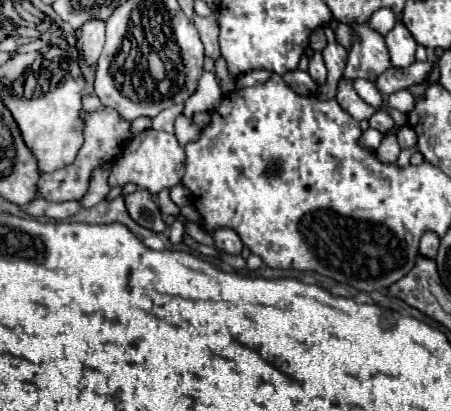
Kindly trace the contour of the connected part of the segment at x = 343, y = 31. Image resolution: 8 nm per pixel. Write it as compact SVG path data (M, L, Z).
M340 23L340 25L338 25L338 31L336 31L336 39L338 39L346 49L350 49L350 45L352 45L352 29L350 29L348 25Z

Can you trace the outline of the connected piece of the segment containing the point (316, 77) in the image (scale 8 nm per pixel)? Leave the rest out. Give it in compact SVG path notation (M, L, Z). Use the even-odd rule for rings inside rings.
M314 53L312 55L312 59L310 59L310 63L308 63L308 75L312 77L312 81L316 81L316 83L324 83L326 81L326 65L324 65L324 61L322 61L322 55L320 53Z

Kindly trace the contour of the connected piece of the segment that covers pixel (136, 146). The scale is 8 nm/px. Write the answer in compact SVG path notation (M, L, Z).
M146 129L136 137L132 137L130 143L124 145L120 157L114 163L110 185L124 187L126 183L136 183L138 187L148 189L152 195L156 195L162 189L170 189L178 185L182 181L182 175L184 175L184 149L176 141L176 137L166 131Z

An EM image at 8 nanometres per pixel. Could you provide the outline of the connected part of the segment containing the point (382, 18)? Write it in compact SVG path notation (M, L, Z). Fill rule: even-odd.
M378 9L370 17L370 27L376 29L378 33L382 33L382 35L386 35L394 25L396 25L396 15L390 9Z

